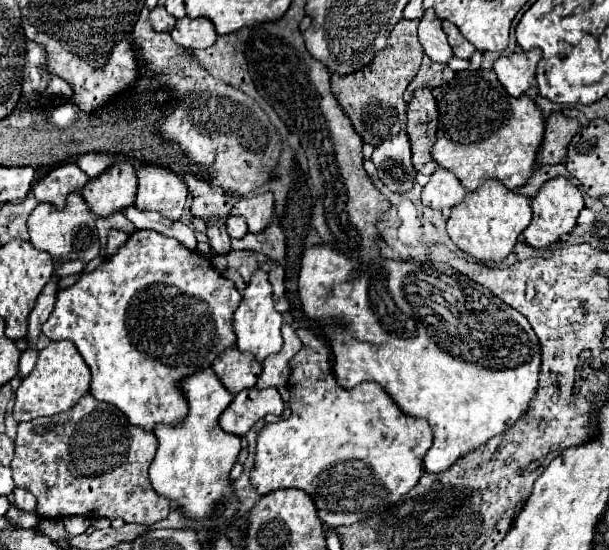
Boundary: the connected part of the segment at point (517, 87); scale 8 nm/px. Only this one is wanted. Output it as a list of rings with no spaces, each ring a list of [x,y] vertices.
[[[517,48],[509,56],[497,58],[493,64],[493,70],[495,70],[499,82],[505,86],[505,90],[511,96],[521,96],[531,86],[539,60],[541,60],[539,48],[535,48],[531,52]]]

